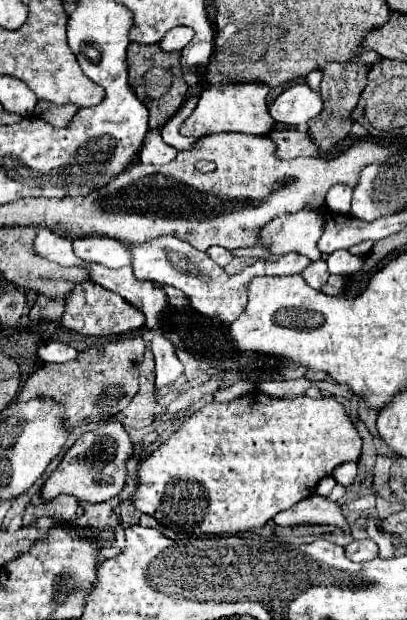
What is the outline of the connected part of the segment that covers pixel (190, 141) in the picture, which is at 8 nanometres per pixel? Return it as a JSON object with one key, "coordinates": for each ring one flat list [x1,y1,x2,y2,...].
{"coordinates":[[197,98,187,100,187,104,177,112,177,116,173,116,173,118,163,126,163,130,161,130,163,142,169,144,169,146,173,146,173,148,179,150,179,152,181,152,181,150,189,150,189,146,195,146,195,142,197,142,197,138,183,136,183,134,179,132,181,122,191,114,191,110,195,108,195,102,197,102]]}

